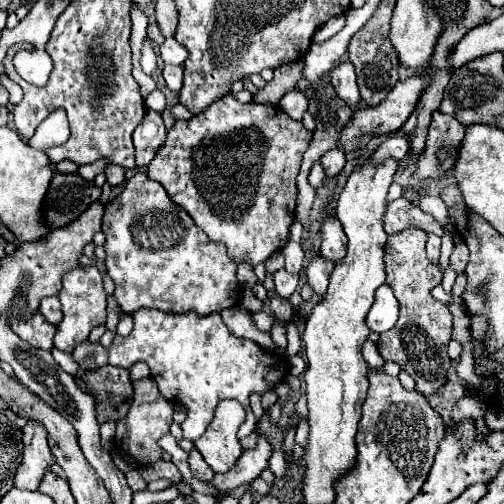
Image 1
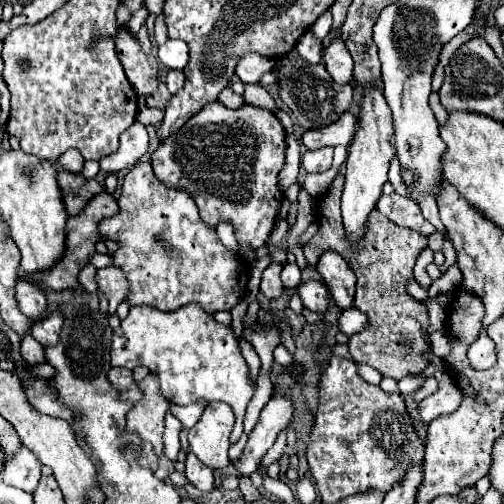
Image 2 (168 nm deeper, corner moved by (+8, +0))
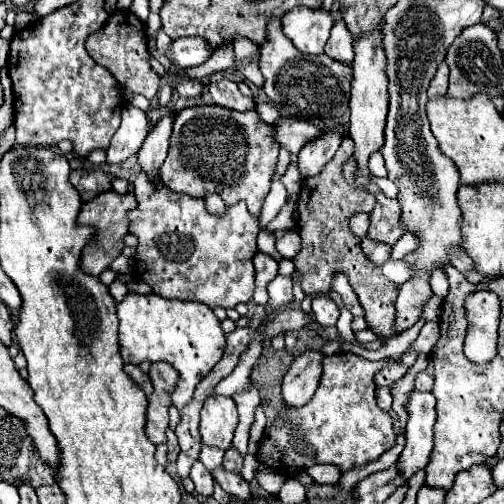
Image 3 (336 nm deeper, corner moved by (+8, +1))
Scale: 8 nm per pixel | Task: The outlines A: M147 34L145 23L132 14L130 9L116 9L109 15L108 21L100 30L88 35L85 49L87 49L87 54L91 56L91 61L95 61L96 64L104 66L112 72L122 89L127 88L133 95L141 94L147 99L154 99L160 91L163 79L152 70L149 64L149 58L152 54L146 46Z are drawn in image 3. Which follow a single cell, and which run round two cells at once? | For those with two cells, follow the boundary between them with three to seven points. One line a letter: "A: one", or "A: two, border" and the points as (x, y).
A: one

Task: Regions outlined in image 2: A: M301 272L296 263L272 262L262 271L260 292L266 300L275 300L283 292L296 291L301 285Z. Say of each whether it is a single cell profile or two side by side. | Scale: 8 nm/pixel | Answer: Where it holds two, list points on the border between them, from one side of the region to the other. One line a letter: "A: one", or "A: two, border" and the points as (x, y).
A: two, border (283, 264), (279, 278), (285, 291)

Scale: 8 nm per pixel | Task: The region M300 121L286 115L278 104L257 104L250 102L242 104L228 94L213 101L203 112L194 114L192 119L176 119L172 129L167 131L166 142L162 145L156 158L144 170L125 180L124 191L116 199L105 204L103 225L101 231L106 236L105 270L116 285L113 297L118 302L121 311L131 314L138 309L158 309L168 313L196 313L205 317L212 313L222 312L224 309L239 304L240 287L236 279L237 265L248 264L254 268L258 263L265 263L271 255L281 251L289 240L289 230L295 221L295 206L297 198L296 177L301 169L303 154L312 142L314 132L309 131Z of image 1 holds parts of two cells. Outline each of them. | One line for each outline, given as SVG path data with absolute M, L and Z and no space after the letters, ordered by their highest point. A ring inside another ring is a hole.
M228 94L228 96L220 98L220 100L213 101L211 105L208 105L208 108L204 108L203 112L194 114L194 117L188 119L188 121L176 119L172 129L167 131L166 142L162 145L160 152L156 154L156 158L152 159L148 167L144 169L144 172L147 173L148 178L152 179L152 181L157 181L164 187L171 201L185 209L192 217L194 223L209 239L225 246L228 257L230 257L232 262L236 262L236 266L248 264L254 268L258 263L265 263L271 255L281 251L288 243L290 226L295 221L296 177L301 169L303 154L308 149L314 136L314 132L309 131L302 124L300 121L294 121L292 117L286 115L278 107L278 104L257 104L254 102L242 104L237 99L234 99L233 94Z
M139 169L133 177L125 180L124 184L124 191L122 191L116 199L113 199L113 201L110 200L109 203L105 204L103 225L101 226L101 231L103 231L106 236L106 244L103 246L106 257L105 270L116 285L113 297L115 298L115 301L118 302L120 310L131 314L138 311L138 309L150 308L158 309L161 312L175 314L193 312L196 313L196 316L205 317L212 313L222 312L224 309L234 307L236 304L239 304L241 289L236 279L237 266L236 262L232 262L230 257L228 257L225 246L221 243L215 243L215 241L209 239L209 237L207 237L200 228L198 228L196 223L194 223L190 214L188 214L185 209L182 209L182 207L179 207L176 203L171 201L170 197L168 197L164 190L164 187L162 187L162 185L157 181L152 181L152 179L148 178L147 173L145 173L144 170Z

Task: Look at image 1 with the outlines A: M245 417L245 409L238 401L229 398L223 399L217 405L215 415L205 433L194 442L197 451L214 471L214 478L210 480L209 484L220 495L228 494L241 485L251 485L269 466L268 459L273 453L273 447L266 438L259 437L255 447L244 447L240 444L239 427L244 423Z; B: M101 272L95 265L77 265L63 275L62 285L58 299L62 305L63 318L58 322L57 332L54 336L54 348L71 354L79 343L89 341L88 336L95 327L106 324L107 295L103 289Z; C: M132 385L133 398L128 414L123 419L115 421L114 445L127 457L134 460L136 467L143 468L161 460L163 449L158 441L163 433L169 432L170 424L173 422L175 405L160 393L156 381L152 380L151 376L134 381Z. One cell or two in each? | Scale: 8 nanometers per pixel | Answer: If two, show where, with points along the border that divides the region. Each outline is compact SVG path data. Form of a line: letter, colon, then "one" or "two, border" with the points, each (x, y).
A: two, border (246, 447), (231, 468), (225, 472), (214, 474)
B: one
C: one

